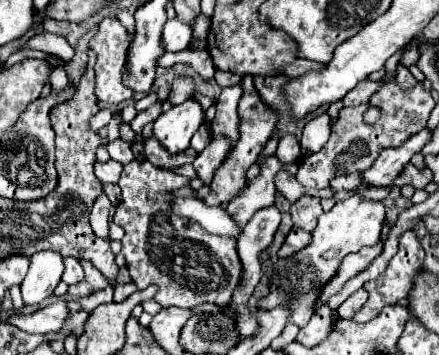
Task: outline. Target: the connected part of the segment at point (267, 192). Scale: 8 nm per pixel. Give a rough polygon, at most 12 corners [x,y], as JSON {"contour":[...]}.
{"contour":[[275,156],[261,166],[261,176],[229,202],[225,210],[245,226],[255,210],[273,206],[273,176],[298,164],[281,166]]}

